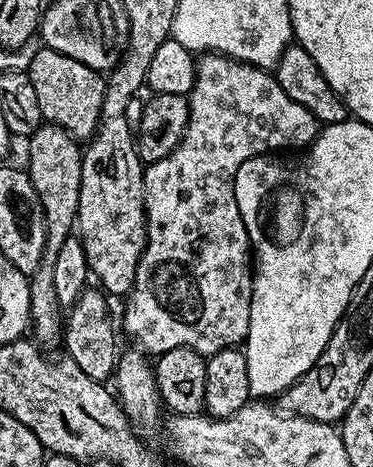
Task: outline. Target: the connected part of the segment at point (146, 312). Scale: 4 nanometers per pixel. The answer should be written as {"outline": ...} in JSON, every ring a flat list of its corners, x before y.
{"outline":[[207,52,202,53,197,57,197,74,195,75,195,83,193,89,187,94,189,99,189,126,183,135,181,142,175,147,175,151,171,151,171,155,167,155,158,161,151,161,145,165,145,222,149,228,149,241,145,245,143,255,139,259,139,267,137,268,137,275,135,277,134,290,128,294,125,305,125,329,134,337,136,344,140,346,146,354,160,355,171,351,175,347,191,347,195,352,202,355,212,355,223,351,224,349,231,349,240,346,244,342,245,336,249,333,249,324,251,323,251,291,253,290,253,267,251,264,251,246,249,244,249,236,247,235,247,227,243,223,243,215,239,215,239,203,235,203,235,175,239,171,239,167,243,167,243,163,247,163,247,159,252,157,264,157,266,155,276,154,278,151,285,151,281,149,297,149,293,151,304,150,314,139,317,138,319,132,319,123,315,119,315,115,311,115,311,111,307,111,307,107,303,107,303,103,295,103,295,99,291,99,291,95,287,95,287,91,283,91,283,87,279,87,276,76,268,69,260,69,254,65,248,65,246,61,236,61,233,57,226,57,224,53]]}

